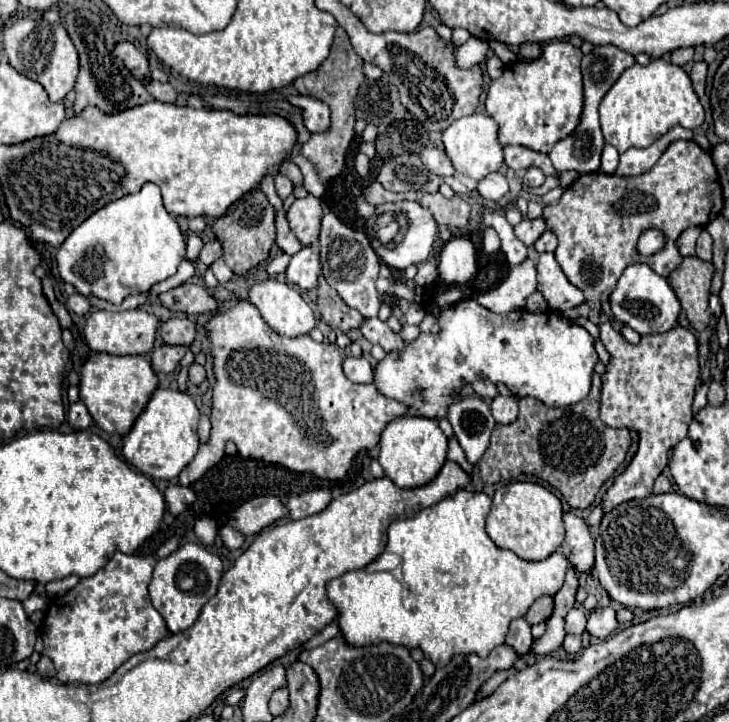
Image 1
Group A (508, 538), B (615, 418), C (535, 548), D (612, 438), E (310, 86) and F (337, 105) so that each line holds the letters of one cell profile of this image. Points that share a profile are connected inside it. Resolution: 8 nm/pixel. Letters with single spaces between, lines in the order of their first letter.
A C
B
D
E F

